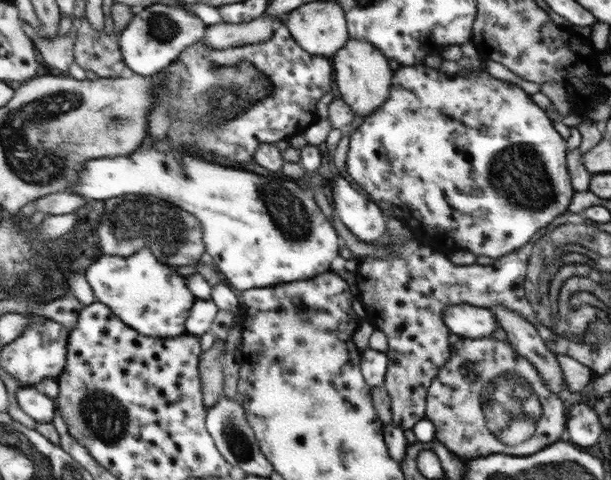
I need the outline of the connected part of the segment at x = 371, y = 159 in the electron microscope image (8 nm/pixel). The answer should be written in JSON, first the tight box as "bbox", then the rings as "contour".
{"bbox":[344,64,573,258],"contour":[[[424,64],[399,66],[392,79],[392,87],[386,102],[366,115],[359,127],[349,136],[348,150],[344,160],[346,174],[364,190],[367,198],[382,212],[402,222],[411,231],[413,239],[424,246],[449,245],[454,249],[464,249],[475,256],[498,258],[524,246],[536,230],[546,227],[560,216],[572,198],[573,188],[564,164],[566,142],[554,132],[550,120],[529,96],[512,83],[498,80],[483,69],[472,71],[469,75],[445,75],[440,69]]]}

